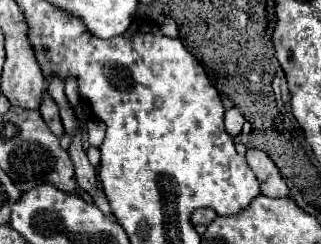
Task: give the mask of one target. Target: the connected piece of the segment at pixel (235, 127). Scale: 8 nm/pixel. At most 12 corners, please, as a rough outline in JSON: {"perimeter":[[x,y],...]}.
{"perimeter":[[238,108],[226,112],[226,132],[232,138],[242,132],[244,116]]}

